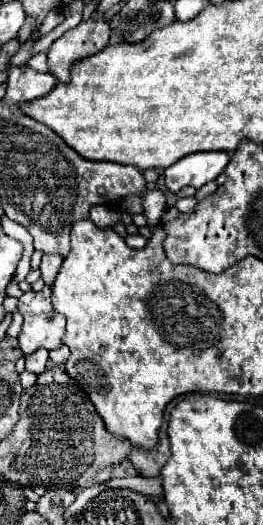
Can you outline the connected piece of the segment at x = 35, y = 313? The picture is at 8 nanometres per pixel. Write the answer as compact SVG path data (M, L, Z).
M44 287L38 293L24 293L18 299L18 311L24 317L22 331L18 335L18 345L24 355L30 355L42 347L52 351L62 345L66 319L54 311L50 301L50 287Z

